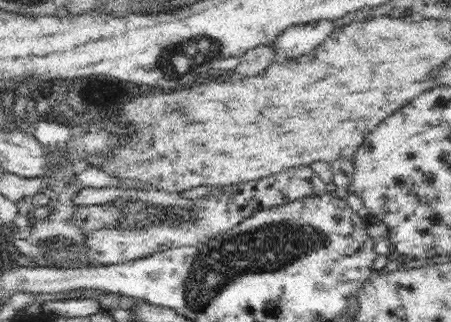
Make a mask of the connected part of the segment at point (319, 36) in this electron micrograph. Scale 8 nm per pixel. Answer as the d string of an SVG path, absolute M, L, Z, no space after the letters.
M328 18L321 20L311 20L287 28L282 36L277 40L277 60L281 56L287 58L297 58L301 54L307 54L311 50L319 47L337 29L337 22Z

